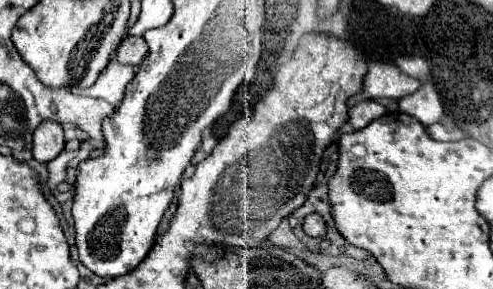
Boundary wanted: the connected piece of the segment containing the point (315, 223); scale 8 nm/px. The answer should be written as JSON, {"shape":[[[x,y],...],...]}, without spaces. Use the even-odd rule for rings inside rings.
{"shape":[[[311,213],[303,221],[303,231],[309,237],[323,237],[325,235],[325,223],[317,213]]]}

